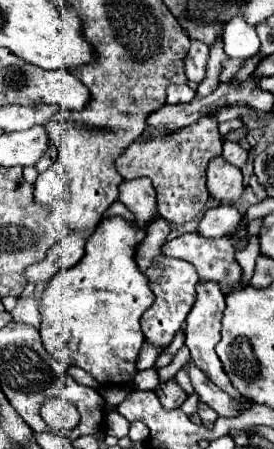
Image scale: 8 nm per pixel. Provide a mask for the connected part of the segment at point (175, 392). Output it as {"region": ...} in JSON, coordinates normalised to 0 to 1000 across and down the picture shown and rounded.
{"region":[[[613,844],[606,853],[577,857],[569,880],[577,880],[599,911],[642,911],[686,889],[686,875],[650,857],[642,844]]]}

